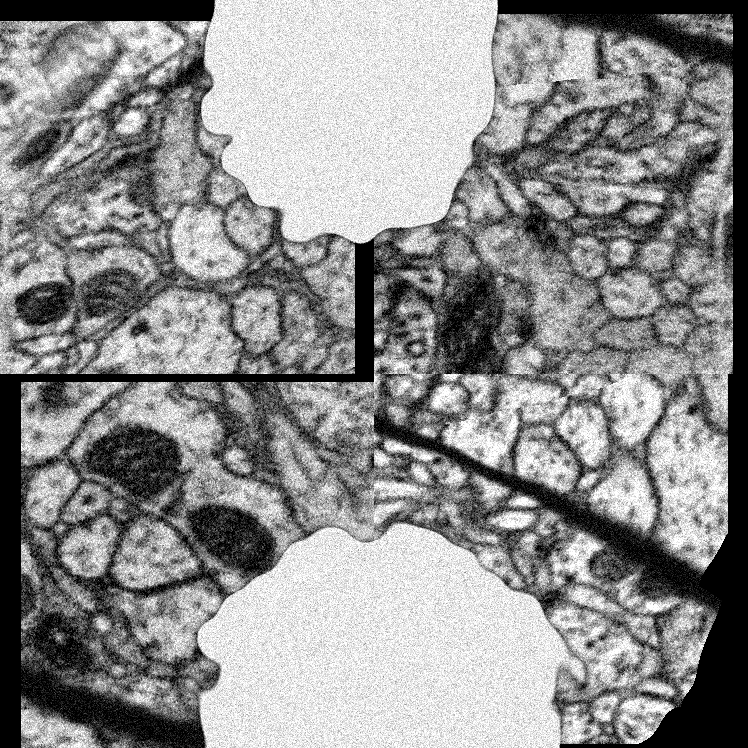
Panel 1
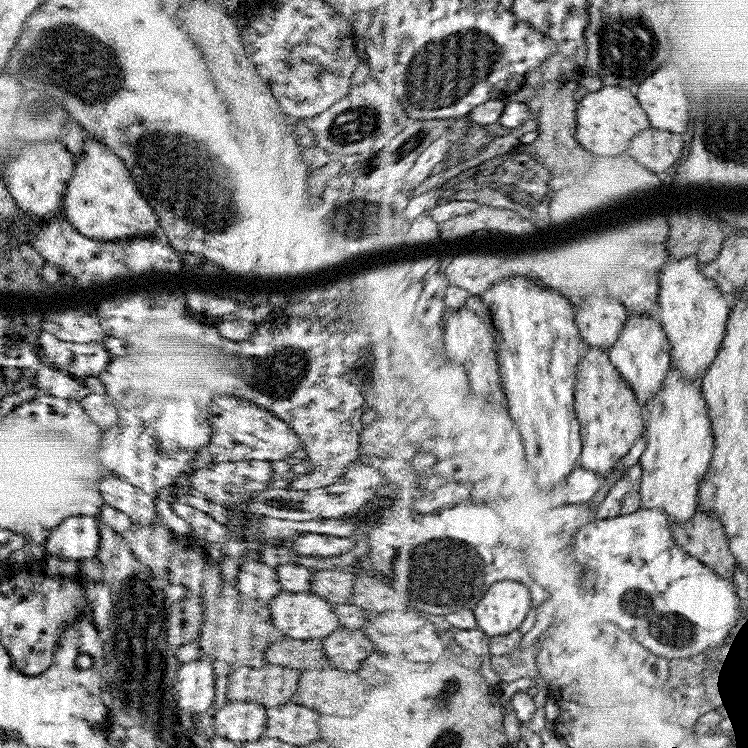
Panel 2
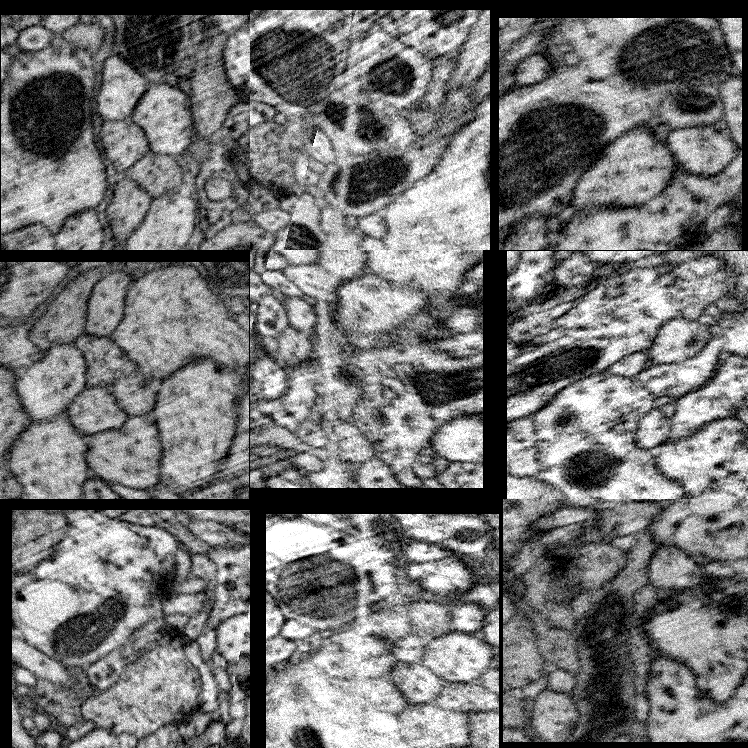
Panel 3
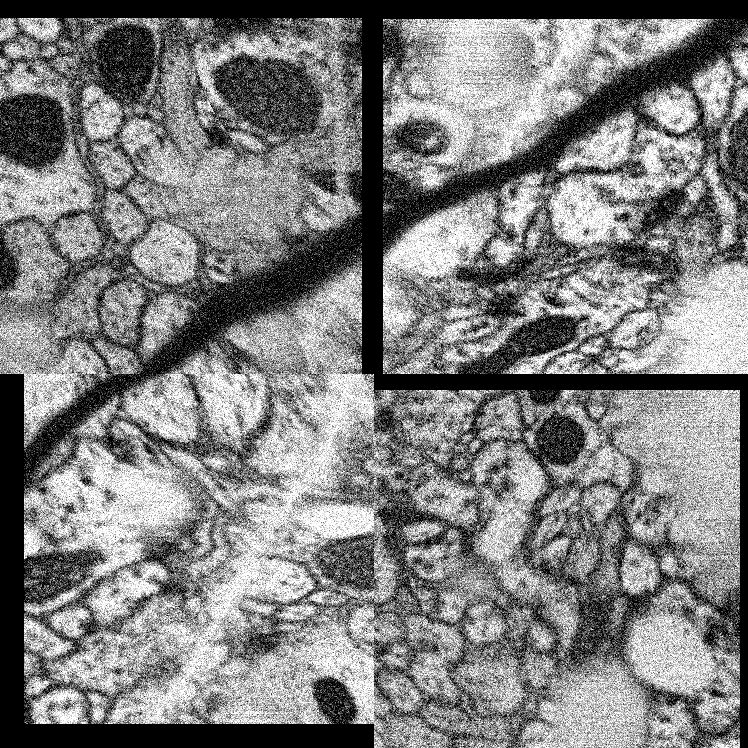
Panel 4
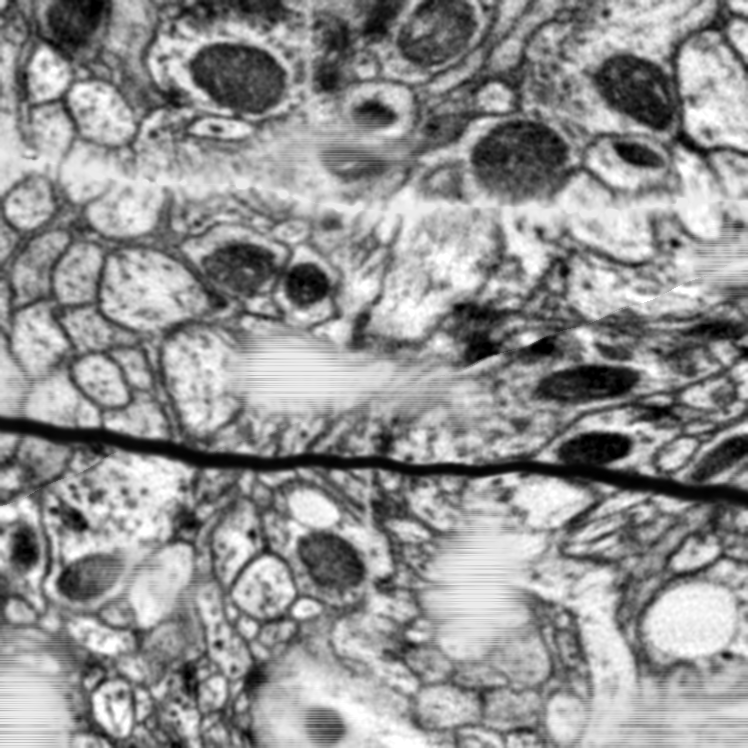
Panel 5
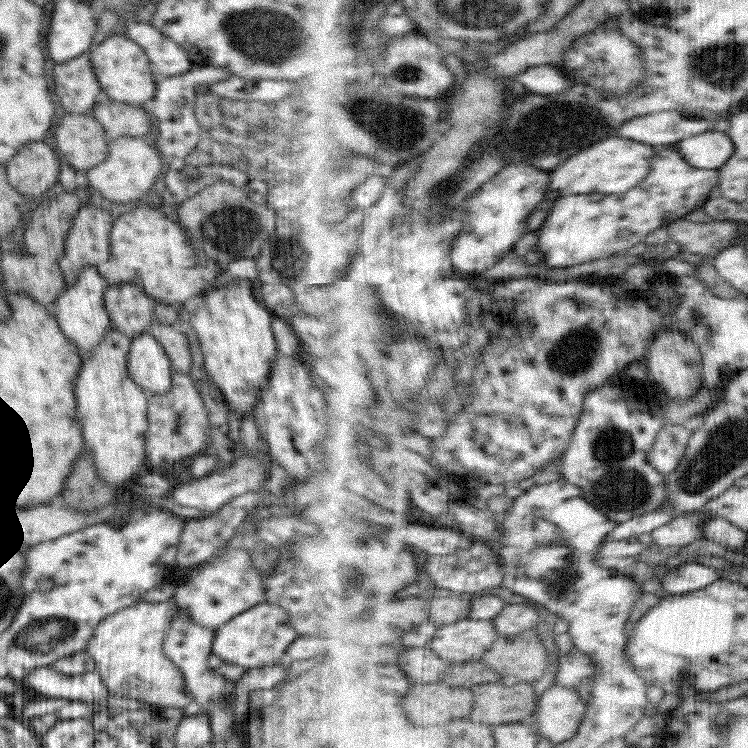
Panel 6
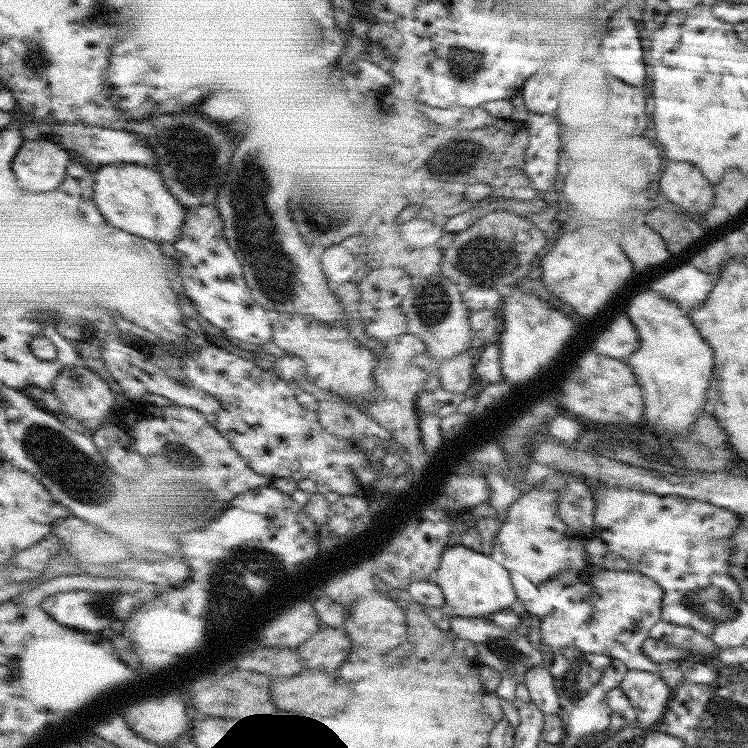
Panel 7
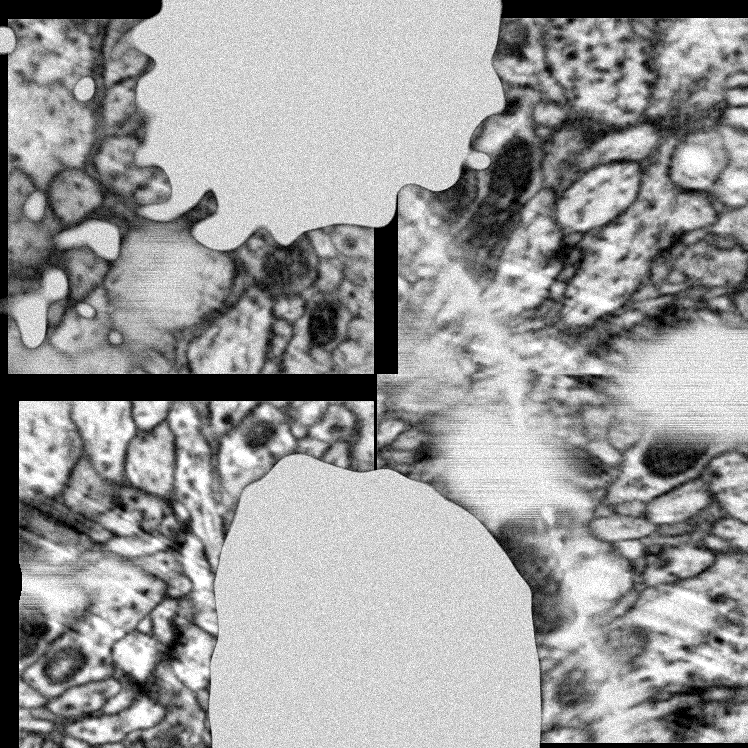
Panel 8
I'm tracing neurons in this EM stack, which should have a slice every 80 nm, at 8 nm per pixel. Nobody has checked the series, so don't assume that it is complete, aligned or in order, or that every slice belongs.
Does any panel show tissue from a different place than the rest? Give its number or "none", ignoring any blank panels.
none

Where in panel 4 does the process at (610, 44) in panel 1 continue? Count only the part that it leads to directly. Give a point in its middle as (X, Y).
(505, 417)

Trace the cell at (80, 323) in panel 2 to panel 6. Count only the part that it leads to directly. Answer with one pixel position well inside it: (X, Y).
(675, 363)

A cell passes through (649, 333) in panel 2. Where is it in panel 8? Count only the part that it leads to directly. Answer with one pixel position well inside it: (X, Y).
(150, 405)

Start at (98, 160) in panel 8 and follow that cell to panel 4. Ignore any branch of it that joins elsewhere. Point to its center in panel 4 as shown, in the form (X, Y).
(123, 219)

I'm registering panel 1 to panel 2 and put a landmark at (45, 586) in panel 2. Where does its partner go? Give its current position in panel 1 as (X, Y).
(382, 279)

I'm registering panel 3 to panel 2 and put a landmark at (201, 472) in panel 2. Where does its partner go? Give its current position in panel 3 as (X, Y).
(545, 495)

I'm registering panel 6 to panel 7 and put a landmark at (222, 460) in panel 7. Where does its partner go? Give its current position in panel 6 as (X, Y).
(585, 451)

